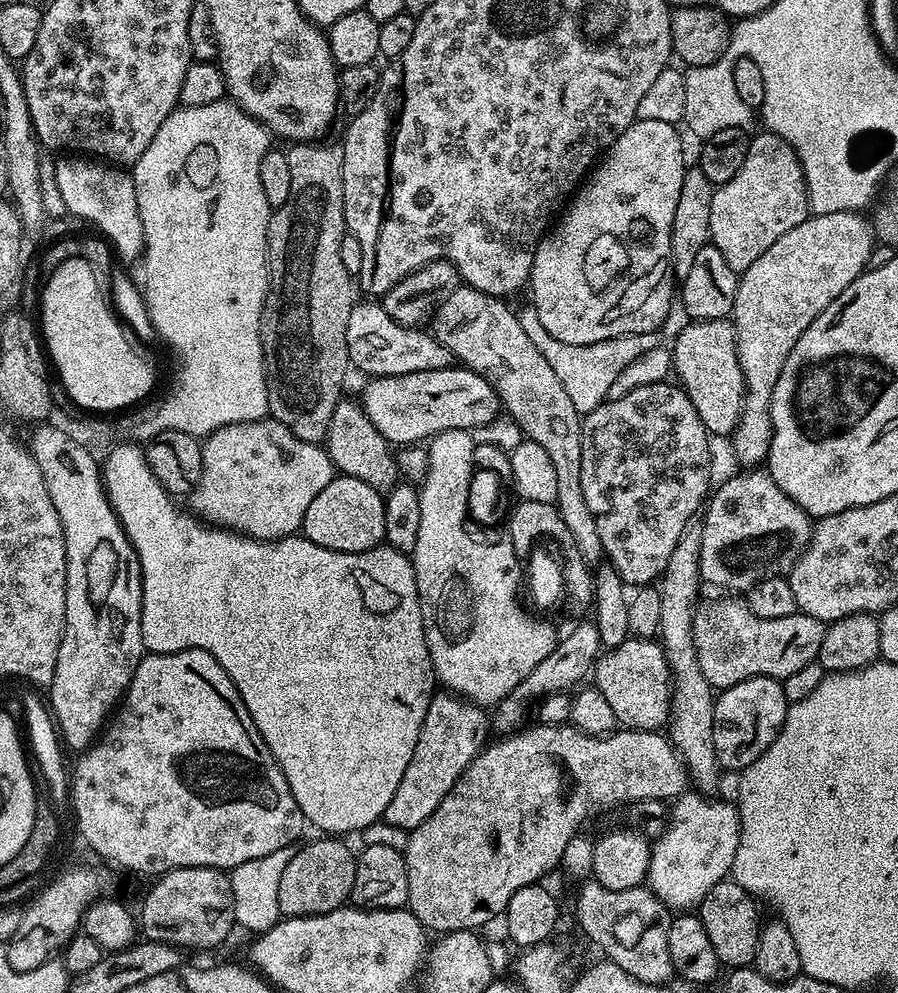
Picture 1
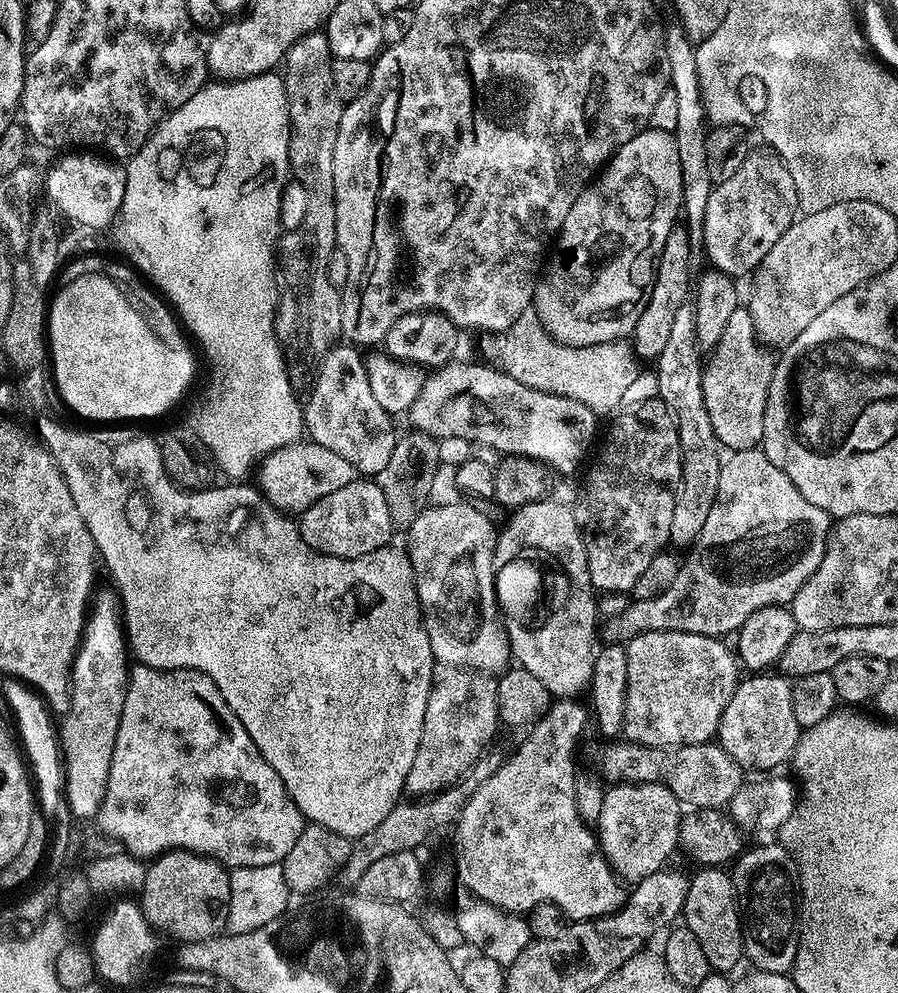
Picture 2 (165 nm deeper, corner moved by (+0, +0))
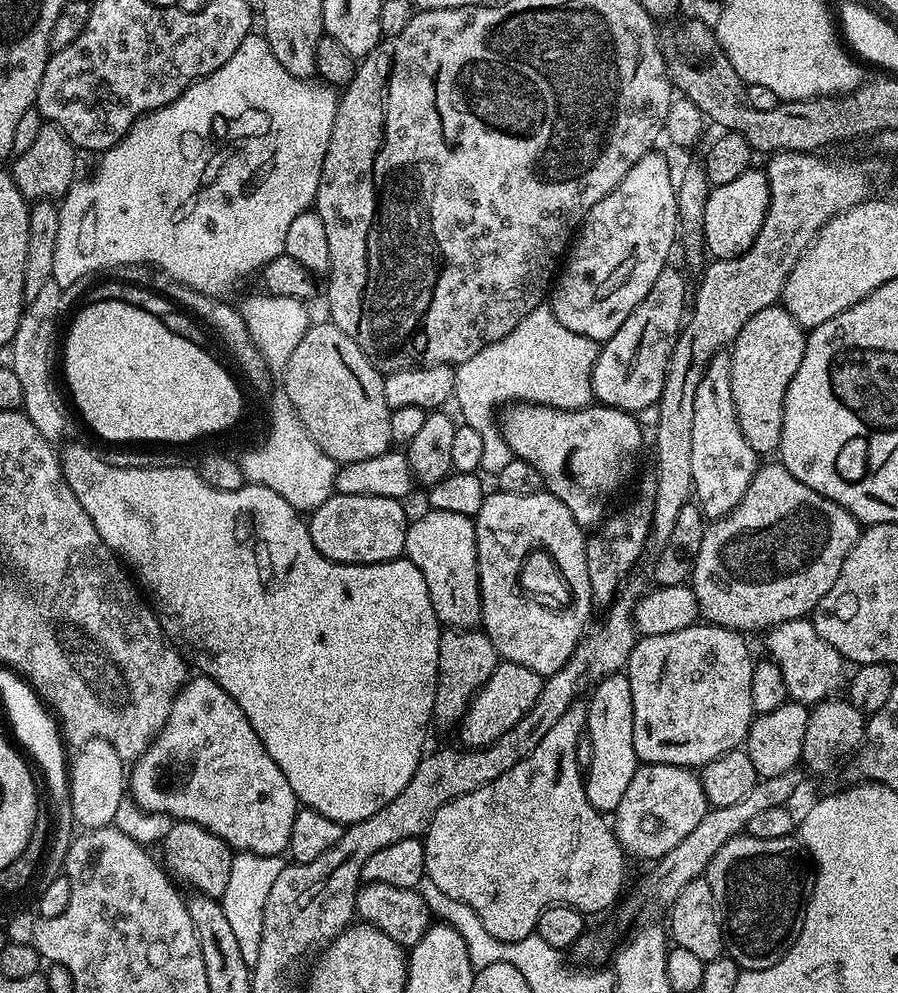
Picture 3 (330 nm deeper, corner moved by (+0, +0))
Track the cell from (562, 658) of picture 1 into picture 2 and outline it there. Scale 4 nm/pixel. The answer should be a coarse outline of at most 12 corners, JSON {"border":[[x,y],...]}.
{"border":[[751,448],[670,590],[602,624],[717,638],[818,570],[833,517]]}

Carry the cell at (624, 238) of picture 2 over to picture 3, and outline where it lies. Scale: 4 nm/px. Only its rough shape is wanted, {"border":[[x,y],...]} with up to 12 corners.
{"border":[[665,156],[591,208],[550,296],[558,322],[611,338],[679,231]]}

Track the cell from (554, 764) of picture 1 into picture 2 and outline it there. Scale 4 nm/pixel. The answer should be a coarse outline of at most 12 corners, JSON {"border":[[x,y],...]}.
{"border":[[719,743],[612,744],[608,782],[661,784],[692,810],[720,810],[746,776]]}

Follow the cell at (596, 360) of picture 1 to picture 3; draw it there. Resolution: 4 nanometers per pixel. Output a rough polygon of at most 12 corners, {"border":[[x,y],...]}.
{"border":[[535,307],[455,367],[481,473],[514,458],[496,407],[594,400],[597,341]]}

